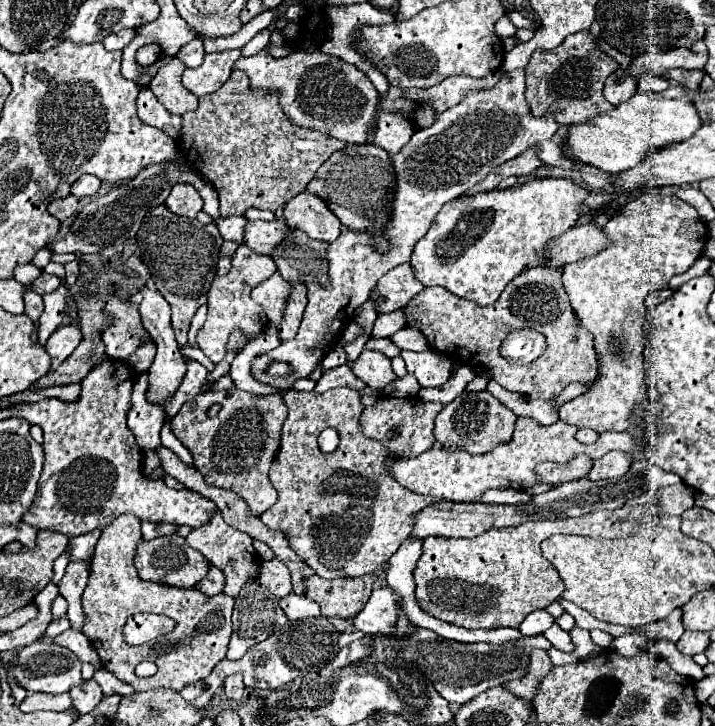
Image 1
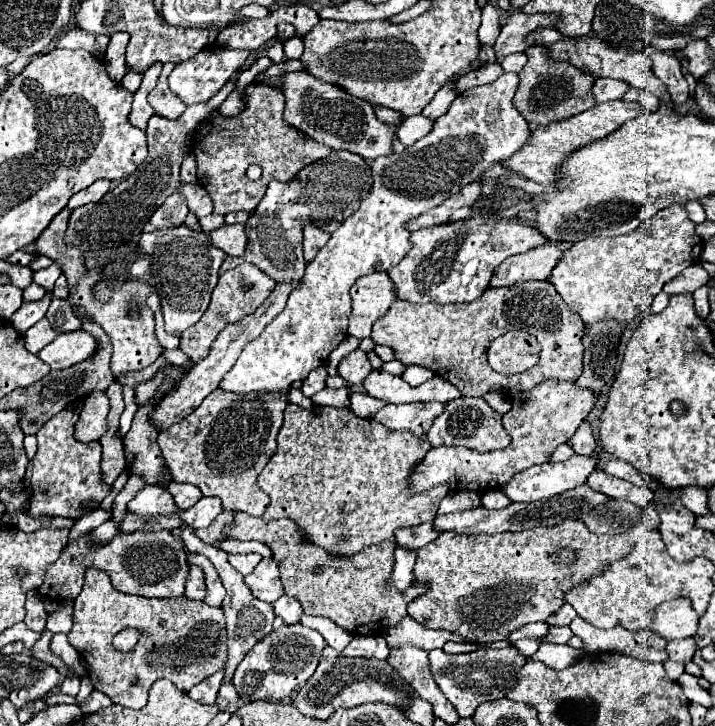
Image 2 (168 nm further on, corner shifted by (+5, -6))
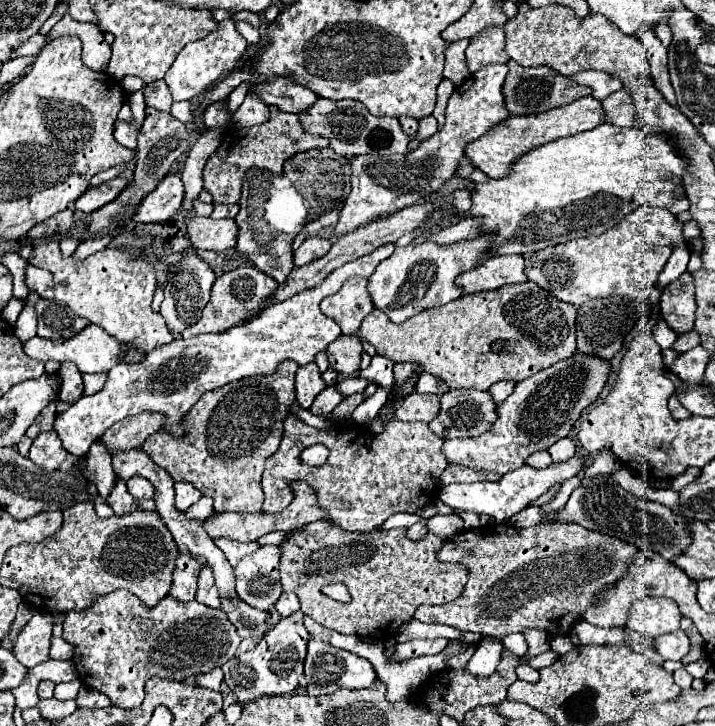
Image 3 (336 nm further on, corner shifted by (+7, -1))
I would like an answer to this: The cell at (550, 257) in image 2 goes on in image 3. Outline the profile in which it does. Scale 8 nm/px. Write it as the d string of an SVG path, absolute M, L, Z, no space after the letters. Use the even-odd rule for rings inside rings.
M493 256L481 262L479 266L467 270L467 274L459 274L455 284L463 290L463 294L475 294L483 290L497 290L505 284L517 284L527 280L523 272L523 256Z

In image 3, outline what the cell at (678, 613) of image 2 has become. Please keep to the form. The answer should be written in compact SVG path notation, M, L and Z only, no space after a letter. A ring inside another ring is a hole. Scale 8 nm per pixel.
M643 598L631 604L627 626L643 636L661 636L679 630L681 612L669 598Z

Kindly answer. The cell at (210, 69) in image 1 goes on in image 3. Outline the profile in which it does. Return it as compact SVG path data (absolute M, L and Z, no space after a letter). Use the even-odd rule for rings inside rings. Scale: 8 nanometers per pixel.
M225 18L223 22L219 22L219 26L213 30L213 34L207 34L203 40L195 40L191 44L187 44L179 52L173 66L167 70L167 74L163 78L171 90L173 100L177 100L177 102L193 100L193 98L201 96L207 88L211 88L221 78L221 74L225 76L237 68L237 62L241 60L245 48L247 48L247 42L243 36L237 34L231 18Z

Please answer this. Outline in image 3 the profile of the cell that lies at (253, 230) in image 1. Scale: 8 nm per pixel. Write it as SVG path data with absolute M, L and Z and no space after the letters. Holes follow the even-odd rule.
M187 218L187 236L193 248L225 252L235 248L237 226L235 220L213 220L213 218Z

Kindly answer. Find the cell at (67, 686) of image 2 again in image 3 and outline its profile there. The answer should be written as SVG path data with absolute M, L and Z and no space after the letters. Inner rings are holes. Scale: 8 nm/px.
M73 680L73 682L67 682L67 684L57 684L55 686L55 698L57 700L73 700L77 696L79 688L81 688L79 680Z

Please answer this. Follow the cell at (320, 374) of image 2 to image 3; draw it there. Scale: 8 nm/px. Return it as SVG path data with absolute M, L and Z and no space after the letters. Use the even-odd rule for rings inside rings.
M309 362L307 366L297 368L297 382L295 382L295 392L297 392L297 404L301 408L311 408L315 396L325 388L327 384L321 378L321 372L315 362Z

